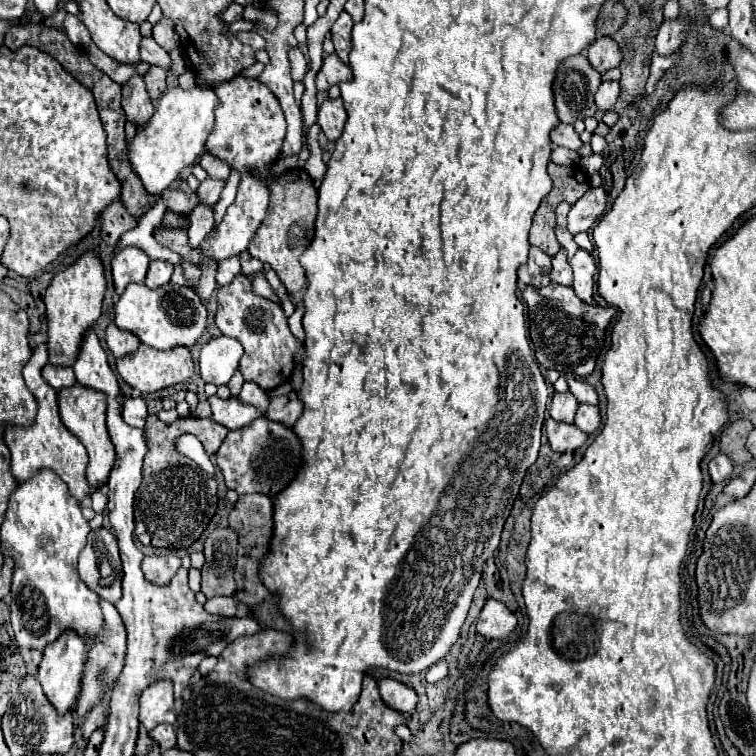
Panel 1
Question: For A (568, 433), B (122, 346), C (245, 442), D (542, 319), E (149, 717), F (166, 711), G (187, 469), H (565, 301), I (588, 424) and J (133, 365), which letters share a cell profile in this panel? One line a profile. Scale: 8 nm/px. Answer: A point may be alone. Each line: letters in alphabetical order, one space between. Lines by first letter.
A
B
C
D H
E F
G
I
J

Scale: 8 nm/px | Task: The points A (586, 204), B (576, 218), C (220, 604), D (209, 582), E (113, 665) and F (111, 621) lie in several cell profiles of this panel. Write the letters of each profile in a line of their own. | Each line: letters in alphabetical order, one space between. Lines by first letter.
A B
C
D
E F

